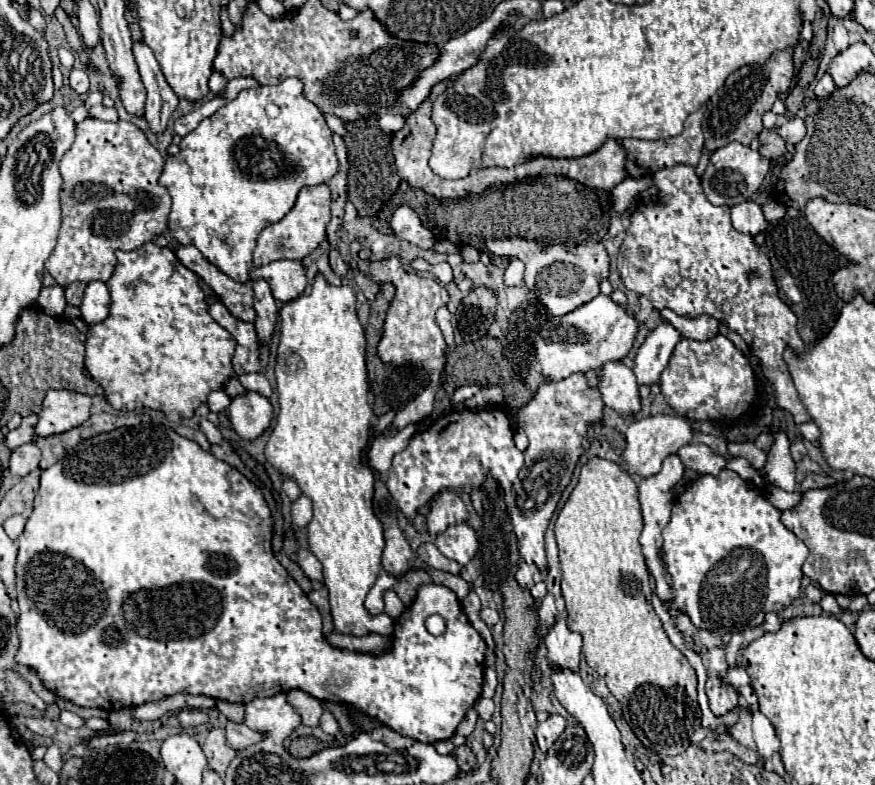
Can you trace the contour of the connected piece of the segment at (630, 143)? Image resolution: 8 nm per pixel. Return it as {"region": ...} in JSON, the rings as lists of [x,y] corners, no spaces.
{"region":[[[705,107],[699,111],[691,113],[685,121],[685,129],[677,137],[667,137],[667,139],[657,139],[657,141],[639,141],[639,139],[623,139],[621,145],[627,149],[627,171],[631,177],[647,177],[657,173],[659,169],[685,163],[685,165],[697,165],[703,149],[703,131],[701,131],[701,119],[703,119]]]}

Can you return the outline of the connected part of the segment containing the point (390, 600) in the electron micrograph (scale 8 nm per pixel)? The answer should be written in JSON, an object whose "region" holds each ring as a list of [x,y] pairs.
{"region":[[[385,591],[385,613],[391,619],[397,619],[403,613],[403,609],[405,609],[405,605],[401,603],[401,599],[393,591]]]}

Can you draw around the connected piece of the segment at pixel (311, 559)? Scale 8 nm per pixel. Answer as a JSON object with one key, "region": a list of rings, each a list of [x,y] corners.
{"region":[[[307,548],[297,552],[298,563],[310,580],[318,580],[323,583],[322,565],[320,561]]]}

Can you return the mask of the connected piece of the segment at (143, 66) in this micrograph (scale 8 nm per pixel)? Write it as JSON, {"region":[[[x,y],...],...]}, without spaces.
{"region":[[[133,5],[131,11],[127,9],[127,21],[129,21],[131,33],[133,33],[133,55],[135,55],[139,73],[141,73],[141,81],[147,89],[145,119],[147,119],[149,129],[153,133],[163,133],[167,129],[169,115],[179,105],[179,97],[175,95],[175,91],[165,81],[155,55],[151,53],[151,49],[141,39],[141,29],[139,29],[137,17],[135,17],[135,5]]]}

